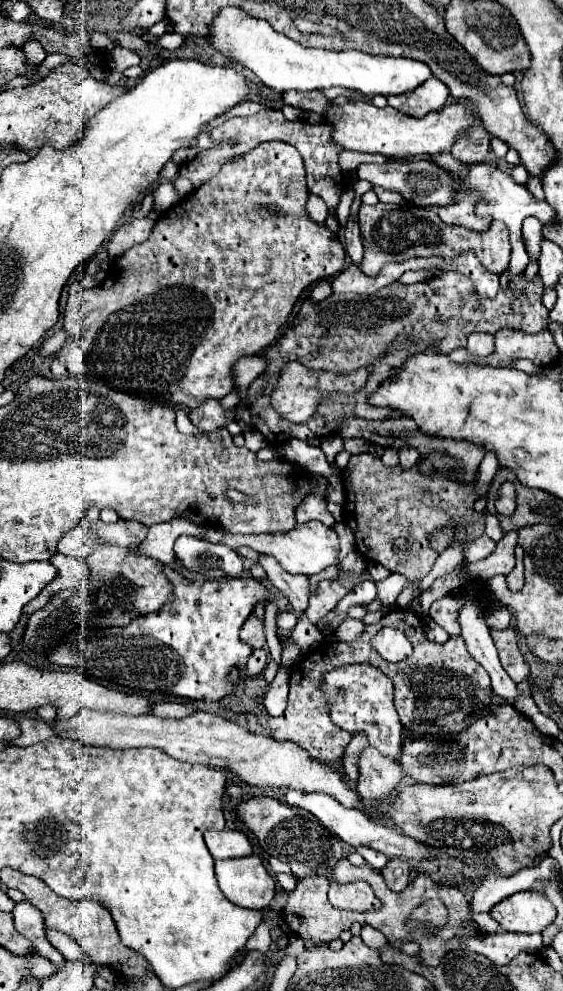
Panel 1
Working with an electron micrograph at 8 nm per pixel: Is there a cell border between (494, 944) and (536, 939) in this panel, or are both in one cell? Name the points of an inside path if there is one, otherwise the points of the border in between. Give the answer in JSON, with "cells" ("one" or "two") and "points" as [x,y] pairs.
{"cells":"one","points":[[515,943]]}

